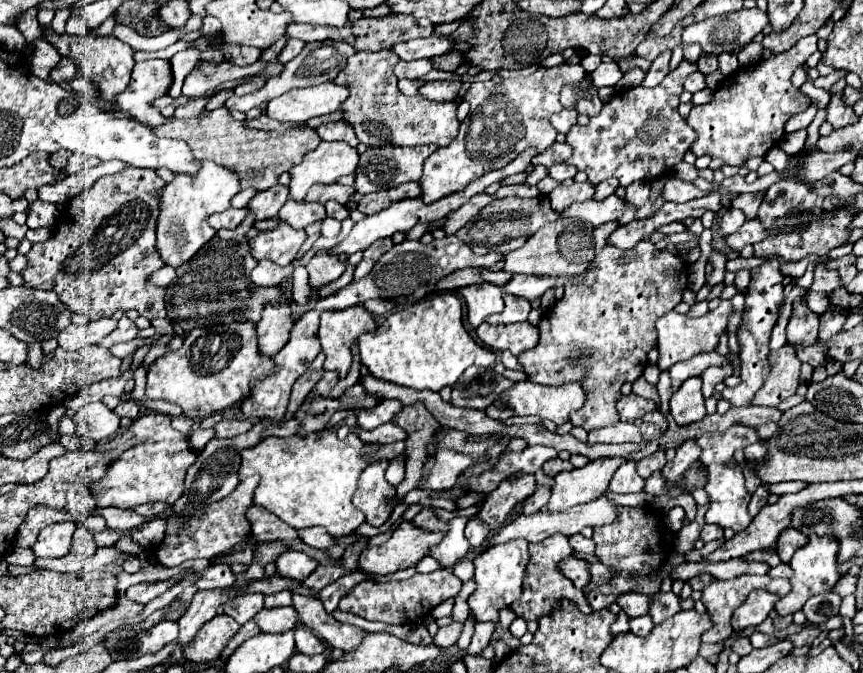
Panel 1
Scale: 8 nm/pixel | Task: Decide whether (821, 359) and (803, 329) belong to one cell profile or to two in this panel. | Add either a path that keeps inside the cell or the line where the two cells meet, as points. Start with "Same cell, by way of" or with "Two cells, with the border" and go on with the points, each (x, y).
Two cells, with the border (794, 346), (795, 344), (801, 344), (803, 347), (811, 347), (811, 345), (814, 345), (816, 342), (819, 341)

